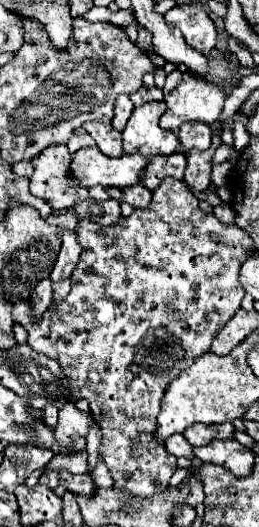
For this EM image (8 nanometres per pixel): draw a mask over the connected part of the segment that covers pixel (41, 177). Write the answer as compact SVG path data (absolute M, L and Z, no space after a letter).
M66 144L48 146L36 158L32 158L34 174L30 176L30 192L46 200L52 210L70 210L76 202L82 200L110 198L106 192L102 192L102 196L84 196L86 188L74 182L68 174L70 158L72 156Z

